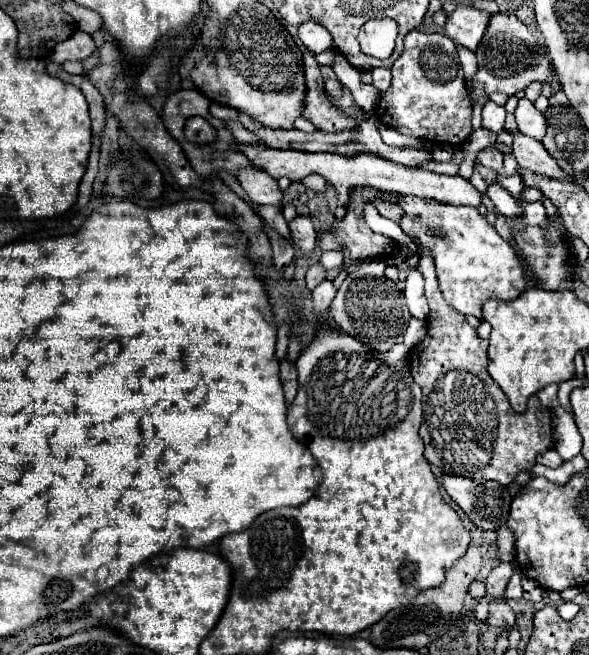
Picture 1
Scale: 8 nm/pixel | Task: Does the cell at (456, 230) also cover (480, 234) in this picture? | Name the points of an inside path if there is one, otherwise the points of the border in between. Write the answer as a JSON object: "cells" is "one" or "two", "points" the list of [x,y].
{"cells":"one","points":[[466,231]]}

